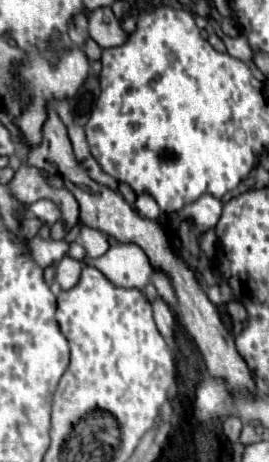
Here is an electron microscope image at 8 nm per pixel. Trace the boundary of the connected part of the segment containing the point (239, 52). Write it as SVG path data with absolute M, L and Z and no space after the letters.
M239 34L237 38L229 38L229 36L219 36L223 42L225 42L225 46L227 46L227 52L233 56L233 58L237 58L237 60L241 60L241 62L251 62L253 60L253 50L251 50L251 46L249 46L249 42L247 42L247 38L243 36L243 34Z

